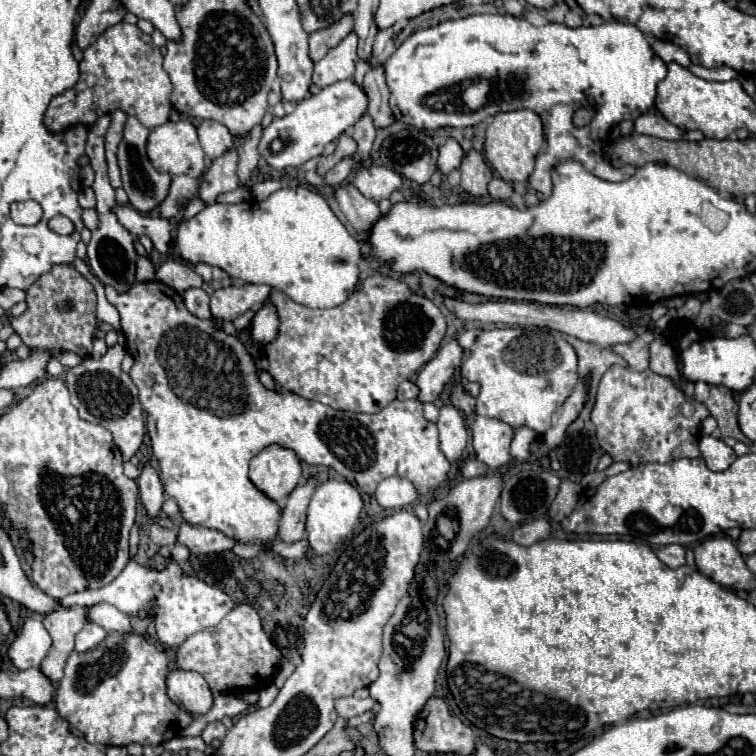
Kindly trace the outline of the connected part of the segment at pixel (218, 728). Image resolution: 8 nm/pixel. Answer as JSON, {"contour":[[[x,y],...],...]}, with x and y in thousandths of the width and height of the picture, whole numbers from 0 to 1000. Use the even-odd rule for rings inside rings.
{"contour":[[[294,954],[275,956],[270,964],[270,983],[278,983],[280,978],[294,978],[296,972],[299,972],[299,962],[294,959]]]}

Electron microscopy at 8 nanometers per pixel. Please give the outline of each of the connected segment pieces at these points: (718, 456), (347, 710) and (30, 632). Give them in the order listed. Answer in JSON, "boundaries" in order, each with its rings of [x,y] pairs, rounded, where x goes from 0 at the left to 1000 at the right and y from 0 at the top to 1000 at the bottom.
{"boundaries":[[[[942,575],[926,578],[926,597],[929,597],[929,604],[931,604],[937,620],[942,620],[942,623],[958,623],[974,607],[971,594],[963,591],[955,581],[947,581]]],[[[450,922],[450,925],[444,925],[444,940],[447,940],[447,946],[455,948],[455,951],[479,946],[479,943],[492,940],[492,938],[497,938],[497,927],[495,927],[492,922],[484,922],[484,925]]],[[[34,819],[26,837],[11,856],[11,872],[19,877],[21,885],[40,885],[50,882],[56,872],[61,869],[63,858],[69,853],[69,845],[63,835],[58,835],[58,827],[53,819]]]]}

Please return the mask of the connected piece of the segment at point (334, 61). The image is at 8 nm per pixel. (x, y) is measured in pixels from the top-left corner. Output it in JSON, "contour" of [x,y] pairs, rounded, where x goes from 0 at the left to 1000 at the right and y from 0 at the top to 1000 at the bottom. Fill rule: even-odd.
{"contour":[[[463,41],[444,62],[439,62],[418,86],[415,86],[415,110],[421,115],[434,115],[452,104],[466,104],[471,89],[471,57],[474,49]]]}

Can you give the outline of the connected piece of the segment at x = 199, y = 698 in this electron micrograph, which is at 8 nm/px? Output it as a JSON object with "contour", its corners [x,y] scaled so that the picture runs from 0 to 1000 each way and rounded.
{"contour":[[[228,885],[220,896],[220,911],[222,922],[254,946],[267,946],[280,935],[280,914],[259,888]]]}

